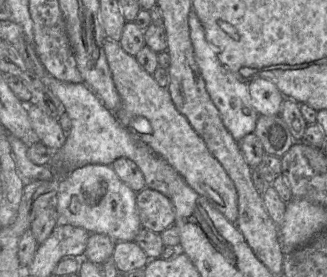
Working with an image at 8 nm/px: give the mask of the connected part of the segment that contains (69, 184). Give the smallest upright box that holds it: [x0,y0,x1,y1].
[53,164,142,242]

